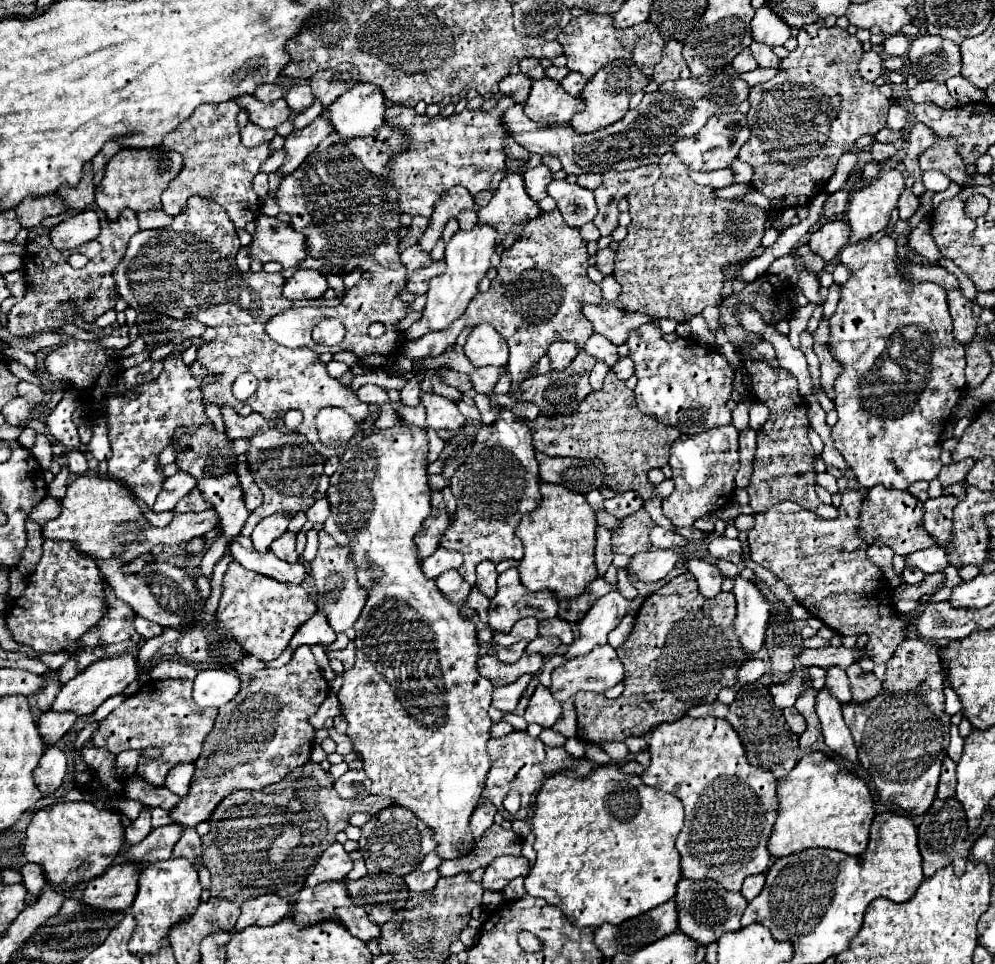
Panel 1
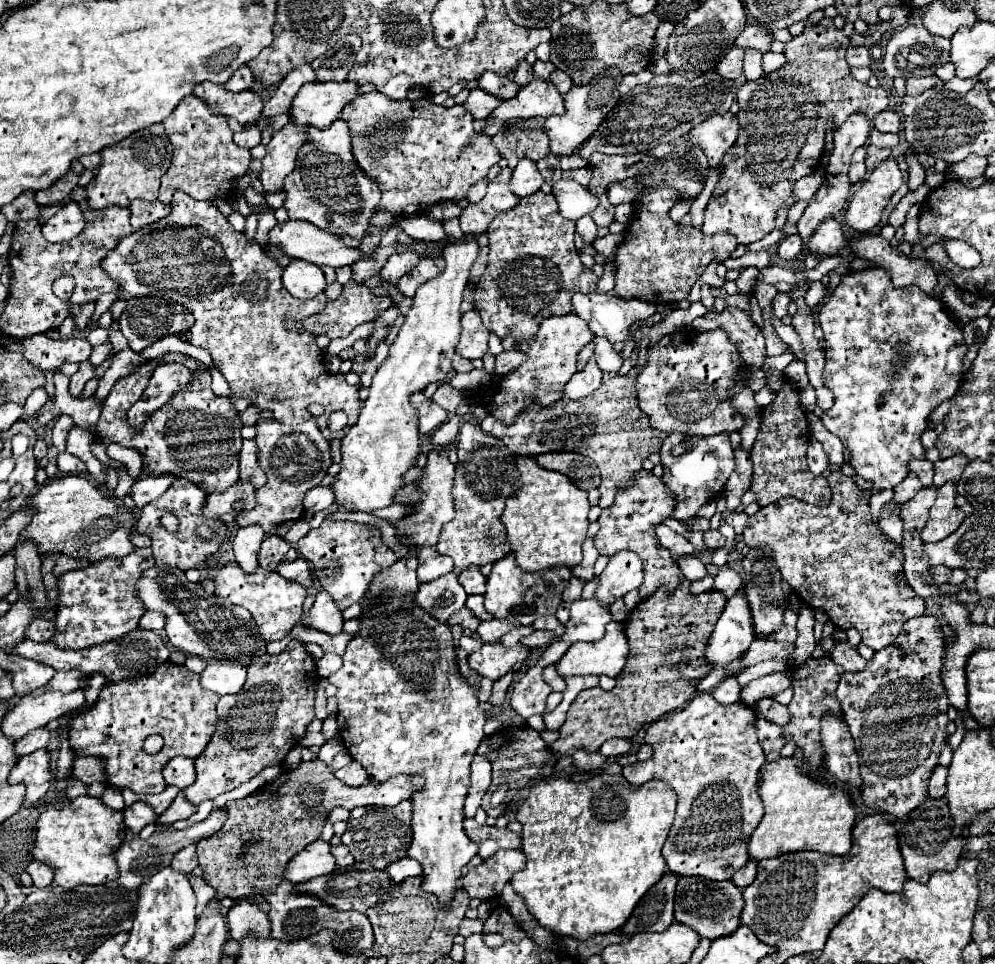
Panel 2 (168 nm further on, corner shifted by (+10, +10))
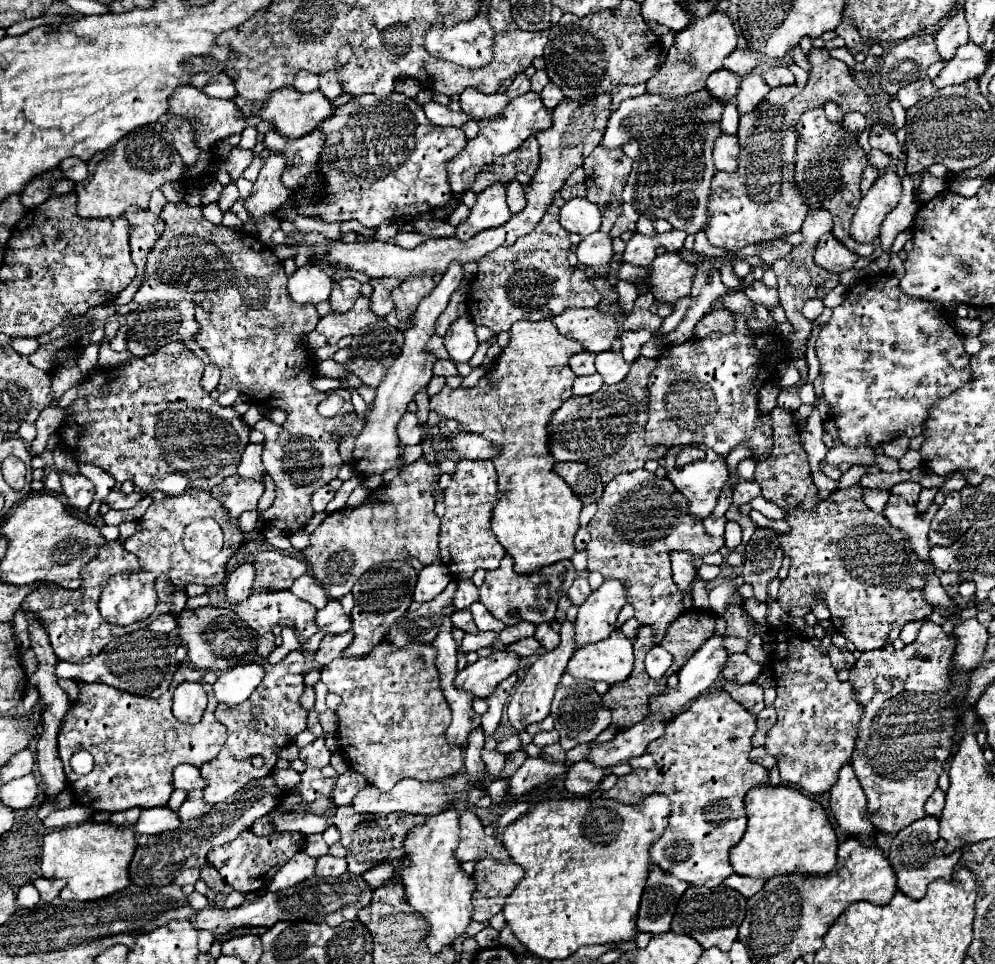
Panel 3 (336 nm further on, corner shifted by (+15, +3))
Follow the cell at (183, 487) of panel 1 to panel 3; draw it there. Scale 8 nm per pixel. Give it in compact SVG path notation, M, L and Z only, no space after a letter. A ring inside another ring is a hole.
M114 489L108 497L104 497L104 501L102 503L106 503L106 505L110 505L110 509L132 509L138 501L142 499L142 495L140 493L122 493L120 489Z

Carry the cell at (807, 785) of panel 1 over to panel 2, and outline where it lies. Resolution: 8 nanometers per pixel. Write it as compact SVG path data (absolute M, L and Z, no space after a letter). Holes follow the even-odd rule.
M795 756L763 764L759 774L759 796L765 806L765 816L749 840L749 856L753 860L795 850L817 850L839 856L851 850L851 830L857 818L851 794L803 774Z

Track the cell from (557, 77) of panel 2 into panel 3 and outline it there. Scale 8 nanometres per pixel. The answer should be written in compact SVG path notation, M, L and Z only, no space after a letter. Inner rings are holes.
M548 83L548 85L542 89L540 97L542 97L542 101L544 101L544 105L546 105L546 109L548 109L548 111L552 111L552 109L554 109L562 99L564 99L564 95L562 95L560 87L558 87L558 85L554 85L554 83Z

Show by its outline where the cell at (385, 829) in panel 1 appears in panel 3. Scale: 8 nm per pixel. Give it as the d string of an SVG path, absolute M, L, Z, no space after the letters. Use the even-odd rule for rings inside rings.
M344 805L344 807L334 807L334 811L330 813L330 821L342 833L340 843L348 851L348 855L346 855L348 871L364 873L382 861L398 861L400 857L404 857L406 835L410 833L412 827L422 825L426 821L426 817L424 815L408 815L408 813L366 815L366 813L356 813L352 809L352 805Z

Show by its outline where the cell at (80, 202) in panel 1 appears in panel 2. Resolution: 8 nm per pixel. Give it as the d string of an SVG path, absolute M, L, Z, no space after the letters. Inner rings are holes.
M79 159L73 160L67 176L59 178L51 188L41 190L41 192L35 194L37 204L41 204L41 206L57 206L57 204L61 204L71 194L71 190L77 186L77 180L79 180L83 170L84 167Z

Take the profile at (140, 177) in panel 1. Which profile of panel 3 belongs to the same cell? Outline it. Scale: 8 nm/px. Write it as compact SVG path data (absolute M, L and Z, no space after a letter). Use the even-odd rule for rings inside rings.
M154 121L130 131L110 149L96 153L88 161L88 173L86 183L78 183L74 187L78 197L78 215L88 219L114 219L120 217L130 205L148 209L150 193L154 189L184 177L184 161L180 161L180 155L172 149L172 135L164 129L164 121Z

